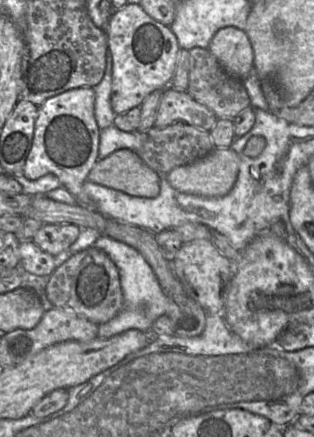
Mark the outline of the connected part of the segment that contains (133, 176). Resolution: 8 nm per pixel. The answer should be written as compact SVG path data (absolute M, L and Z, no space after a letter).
M120 149L106 158L98 160L90 170L86 180L124 192L130 196L154 198L160 192L161 176L147 166L136 152Z

